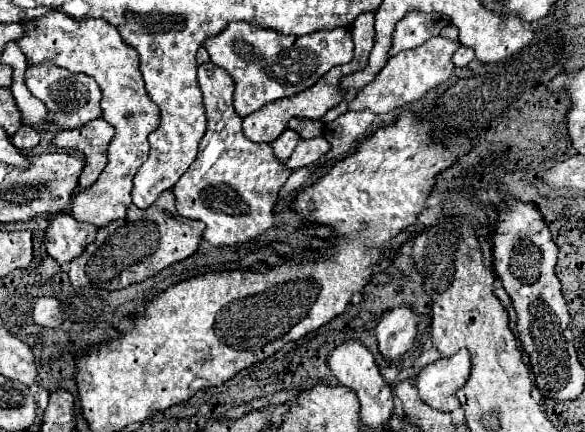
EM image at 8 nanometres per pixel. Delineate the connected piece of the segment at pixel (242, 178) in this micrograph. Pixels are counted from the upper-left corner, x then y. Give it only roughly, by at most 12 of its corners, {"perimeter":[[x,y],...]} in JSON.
{"perimeter":[[199,66],[207,132],[177,210],[231,246],[263,234],[291,170],[233,110],[235,82]]}

